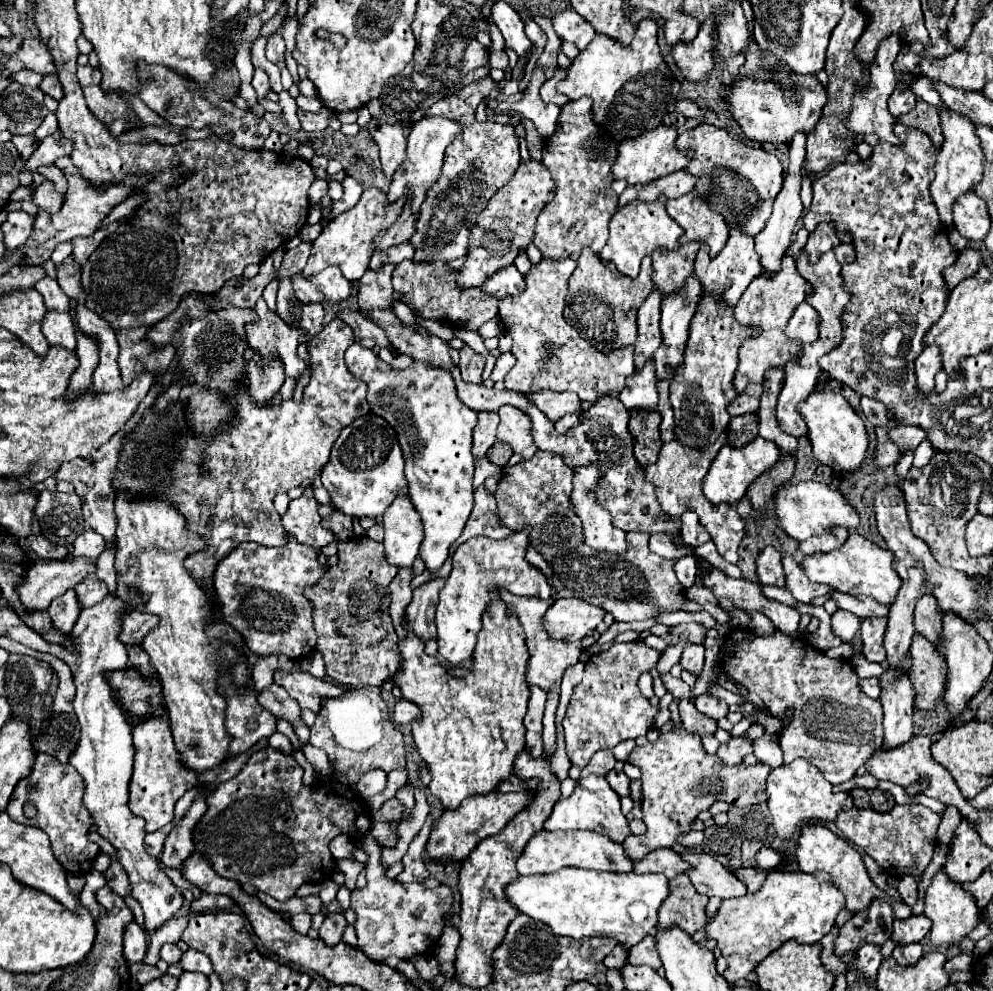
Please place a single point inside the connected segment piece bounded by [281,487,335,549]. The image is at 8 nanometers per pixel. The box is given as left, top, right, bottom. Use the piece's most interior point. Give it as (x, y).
(303, 522)

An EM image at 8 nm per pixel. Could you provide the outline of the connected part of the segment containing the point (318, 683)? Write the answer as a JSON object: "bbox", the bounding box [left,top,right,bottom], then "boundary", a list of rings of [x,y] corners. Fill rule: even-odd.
{"bbox":[275,671,343,713],"boundary":[[[275,671],[275,683],[281,685],[297,703],[301,709],[311,709],[313,713],[319,713],[321,699],[323,697],[337,697],[343,693],[343,687],[335,685],[329,679],[317,679],[303,671]]]}

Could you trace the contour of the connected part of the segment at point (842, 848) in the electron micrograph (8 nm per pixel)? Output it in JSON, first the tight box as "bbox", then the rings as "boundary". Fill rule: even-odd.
{"bbox":[795,825,887,913],"boundary":[[[805,825],[801,829],[801,835],[797,839],[795,857],[797,857],[799,869],[805,871],[805,873],[813,873],[813,871],[825,871],[825,873],[829,873],[831,875],[831,883],[837,885],[845,893],[847,909],[853,911],[853,913],[863,911],[869,905],[869,901],[873,901],[875,897],[887,897],[869,879],[867,869],[865,869],[863,859],[861,859],[861,853],[855,847],[851,847],[847,841],[843,841],[841,837],[837,837],[835,833],[831,833],[823,825]]]}

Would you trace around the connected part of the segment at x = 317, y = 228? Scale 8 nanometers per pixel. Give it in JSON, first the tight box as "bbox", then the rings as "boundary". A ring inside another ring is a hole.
{"bbox":[298,221,327,242],"boundary":[[[323,221],[323,223],[317,223],[315,225],[305,224],[298,235],[301,237],[302,241],[313,242],[321,234],[325,225],[327,225],[327,221]]]}

